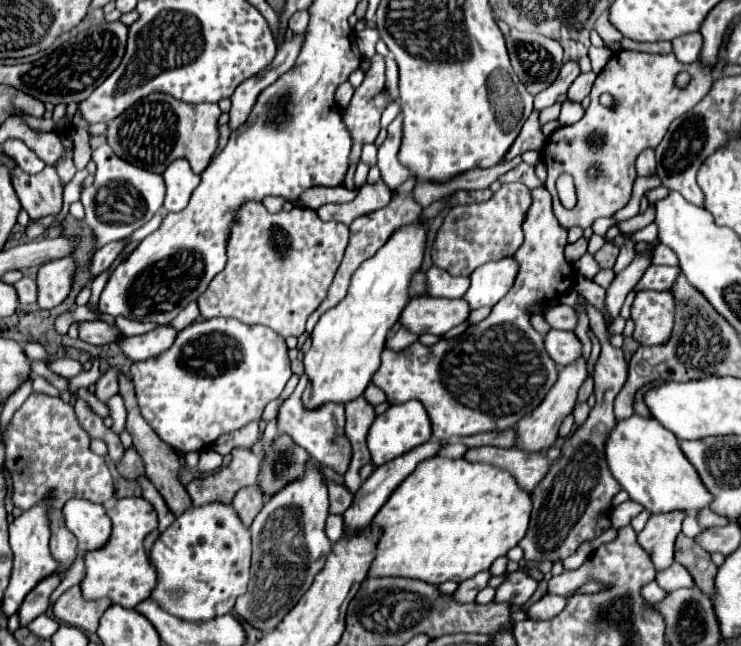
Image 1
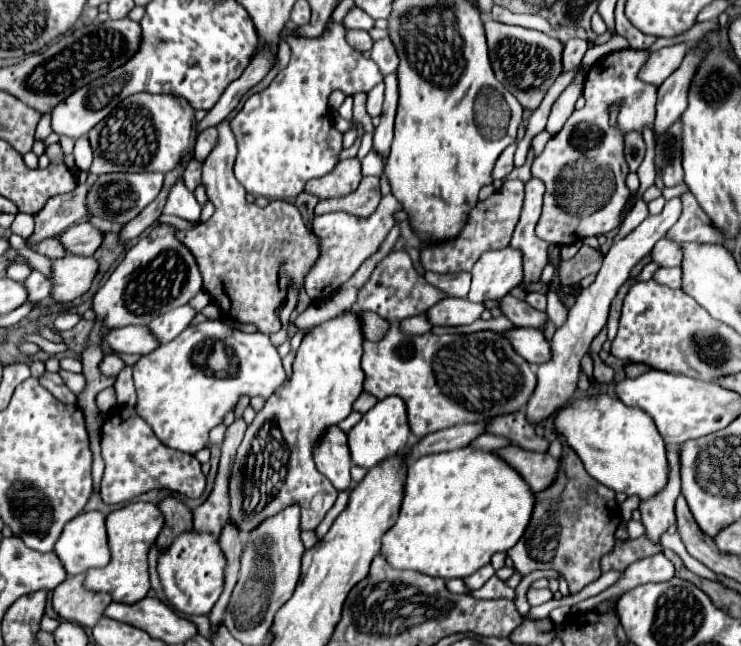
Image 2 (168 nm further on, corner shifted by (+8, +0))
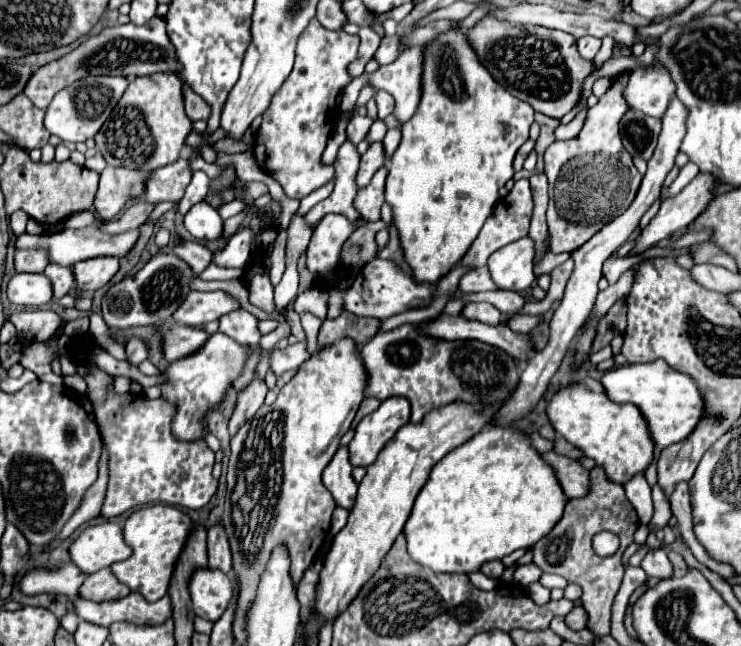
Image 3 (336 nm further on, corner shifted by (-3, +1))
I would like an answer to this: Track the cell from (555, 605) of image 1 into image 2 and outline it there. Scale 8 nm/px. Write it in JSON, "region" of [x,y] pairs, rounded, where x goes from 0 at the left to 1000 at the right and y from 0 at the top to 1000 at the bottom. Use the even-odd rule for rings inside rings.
{"region":[[[758,675],[753,681],[761,690],[758,706],[769,706],[769,728],[758,709],[750,743],[737,759],[721,765],[723,777],[710,824],[683,858],[694,867],[699,885],[718,885],[723,879],[758,885],[772,923],[810,895],[810,864],[826,851],[829,824],[837,814],[837,786],[829,774],[831,765],[791,731],[783,706]]]}

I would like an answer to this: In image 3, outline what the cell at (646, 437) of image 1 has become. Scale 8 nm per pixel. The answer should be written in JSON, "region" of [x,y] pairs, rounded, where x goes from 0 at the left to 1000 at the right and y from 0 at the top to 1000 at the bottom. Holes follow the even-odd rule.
{"region":[[[784,587],[765,599],[757,599],[738,624],[738,646],[762,683],[781,692],[792,707],[811,720],[822,741],[830,748],[849,745],[857,732],[870,729],[881,711],[879,680],[873,680],[873,664],[857,627],[830,624],[814,611],[814,599],[806,587]]]}

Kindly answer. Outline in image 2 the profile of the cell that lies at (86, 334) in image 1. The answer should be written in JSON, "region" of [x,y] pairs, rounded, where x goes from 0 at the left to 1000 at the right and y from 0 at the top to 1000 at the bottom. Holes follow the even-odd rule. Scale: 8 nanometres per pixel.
{"region":[[[165,505],[165,508],[143,508],[138,529],[146,533],[159,548],[194,548],[211,539],[208,520],[202,520],[197,505]]]}

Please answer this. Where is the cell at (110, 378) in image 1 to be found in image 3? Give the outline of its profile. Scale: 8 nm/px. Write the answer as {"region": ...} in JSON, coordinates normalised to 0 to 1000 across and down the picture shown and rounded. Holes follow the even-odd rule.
{"region":[[[179,522],[169,534],[169,543],[171,543],[171,559],[177,565],[188,565],[190,559],[196,559],[201,553],[201,531],[193,522]]]}

